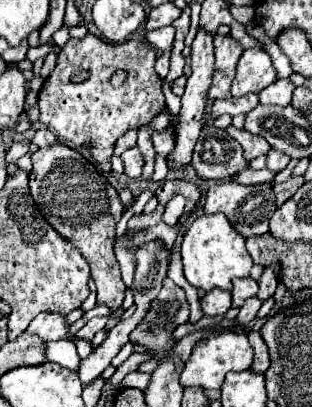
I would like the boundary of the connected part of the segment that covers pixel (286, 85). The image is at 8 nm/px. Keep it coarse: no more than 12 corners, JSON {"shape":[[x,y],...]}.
{"shape":[[289,78],[275,80],[259,92],[261,104],[291,104],[295,86]]}

